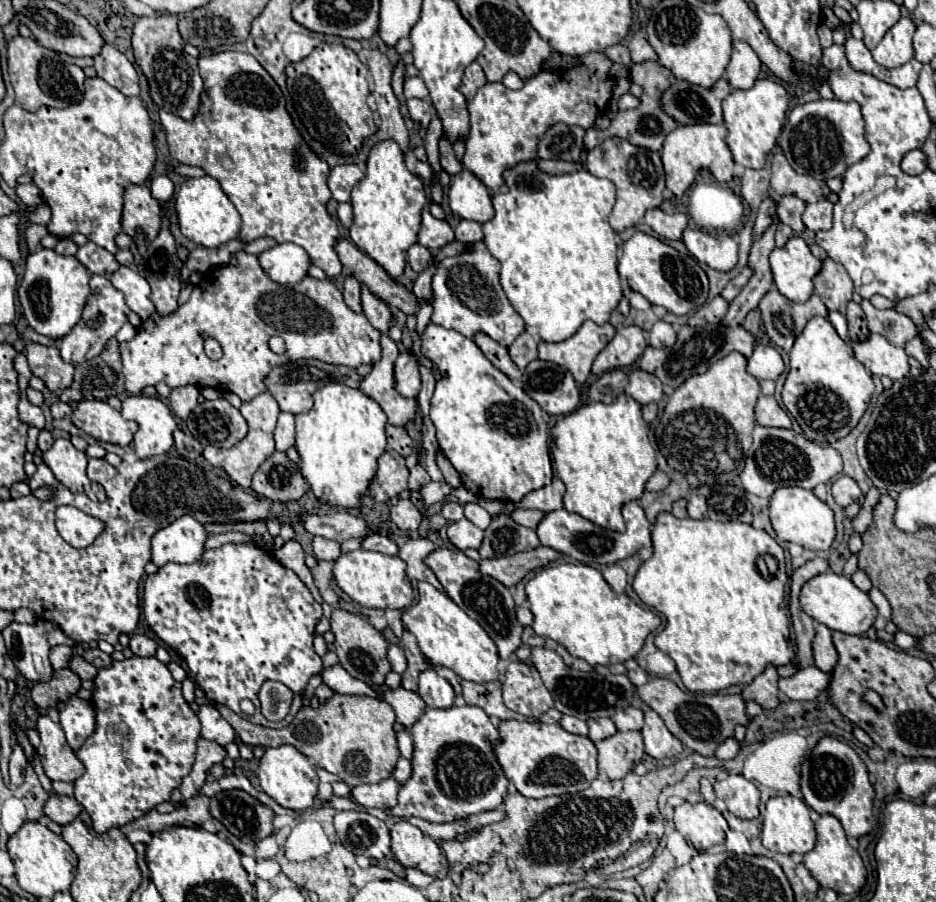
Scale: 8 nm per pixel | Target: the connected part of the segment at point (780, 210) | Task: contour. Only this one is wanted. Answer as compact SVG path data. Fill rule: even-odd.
M781 198L779 206L777 206L777 214L779 214L779 220L787 226L793 228L793 232L803 232L805 226L801 222L801 214L805 210L805 202L803 200L797 200L797 198Z

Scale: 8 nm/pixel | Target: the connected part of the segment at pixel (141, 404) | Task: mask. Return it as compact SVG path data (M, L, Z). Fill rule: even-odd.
M129 394L123 398L121 414L139 424L139 430L135 432L135 454L139 458L165 454L173 446L173 430L177 424L171 410L159 398Z

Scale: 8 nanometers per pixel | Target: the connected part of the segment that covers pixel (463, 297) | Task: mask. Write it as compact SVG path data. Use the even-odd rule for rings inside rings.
M473 242L473 250L465 250L459 256L441 260L435 268L433 292L433 324L457 330L467 338L475 338L475 334L485 332L503 346L509 346L525 330L523 318L511 306L501 288L499 260L491 256L483 242Z

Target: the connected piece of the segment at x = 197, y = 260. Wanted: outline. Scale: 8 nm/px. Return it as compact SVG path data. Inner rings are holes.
M237 236L237 238L233 238L227 244L221 244L217 248L203 248L203 246L199 246L195 250L191 250L187 260L181 266L181 272L179 272L181 274L179 276L181 282L187 282L193 272L205 272L205 270L211 270L211 268L227 266L231 254L235 254L235 252L239 252L243 248L245 248L245 242Z

